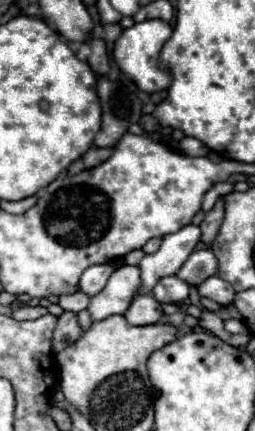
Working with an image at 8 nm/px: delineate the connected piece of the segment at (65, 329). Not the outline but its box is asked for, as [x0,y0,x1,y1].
[53,311,81,353]

